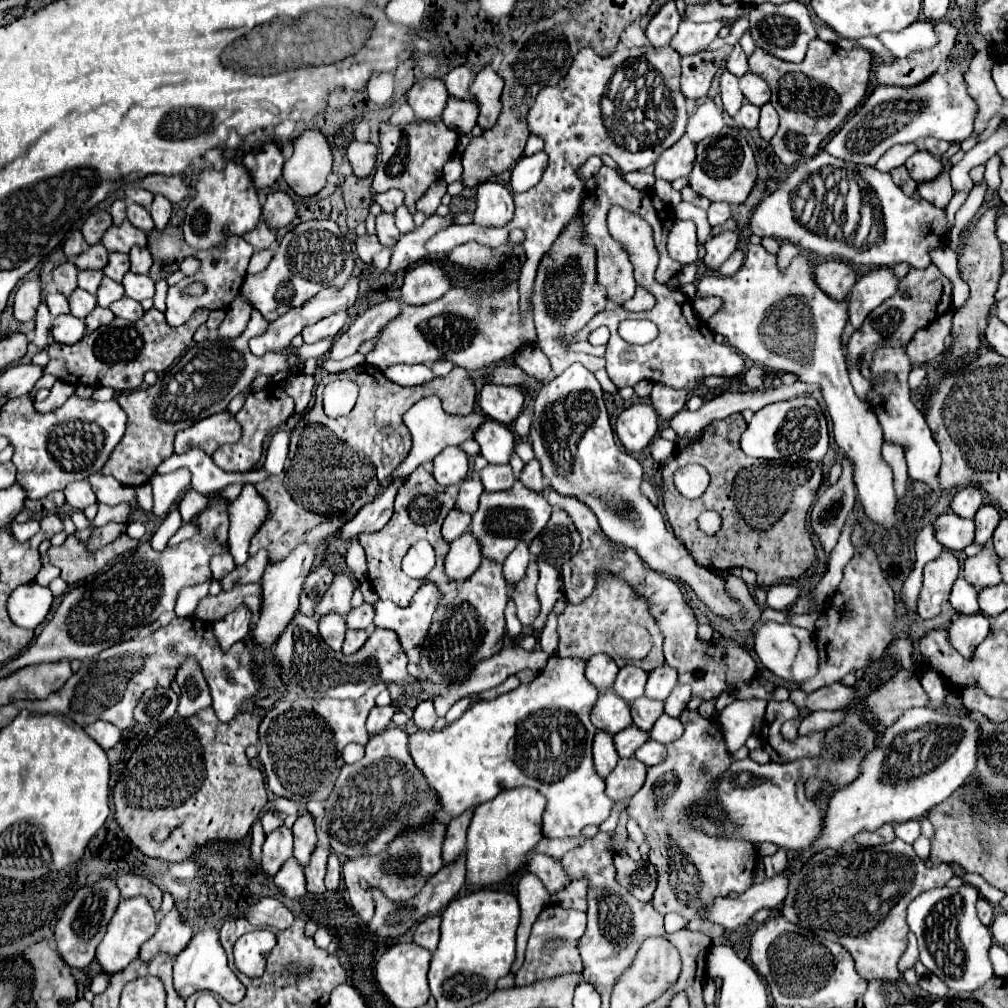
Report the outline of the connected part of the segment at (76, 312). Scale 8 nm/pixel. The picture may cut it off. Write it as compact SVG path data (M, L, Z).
M75 288L75 292L69 296L69 306L75 318L85 318L97 306L97 298L81 288Z

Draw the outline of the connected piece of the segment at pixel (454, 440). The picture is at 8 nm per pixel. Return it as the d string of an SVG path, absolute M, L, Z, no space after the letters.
M429 396L429 398L423 398L419 400L417 404L413 404L405 416L403 416L403 422L405 426L409 428L411 436L413 436L413 448L411 448L411 454L407 454L407 458L399 464L399 468L389 476L389 480L381 486L381 492L385 490L387 484L395 482L395 480L407 480L409 474L419 468L419 466L429 466L433 462L433 458L445 448L445 446L459 446L463 440L471 438L471 430L475 430L485 418L481 414L467 414L467 416L451 416L447 412L443 412L441 408L441 400L437 396Z

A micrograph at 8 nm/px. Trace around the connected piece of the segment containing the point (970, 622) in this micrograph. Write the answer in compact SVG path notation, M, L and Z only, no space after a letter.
M961 614L949 628L951 632L951 646L965 658L971 660L977 646L989 634L989 620L983 614Z

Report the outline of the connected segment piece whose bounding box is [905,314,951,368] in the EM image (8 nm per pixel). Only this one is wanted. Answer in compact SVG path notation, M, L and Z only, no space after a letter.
M943 314L929 330L919 330L913 334L905 352L911 360L911 366L923 366L925 362L937 358L945 350L945 338L951 330L951 314Z

